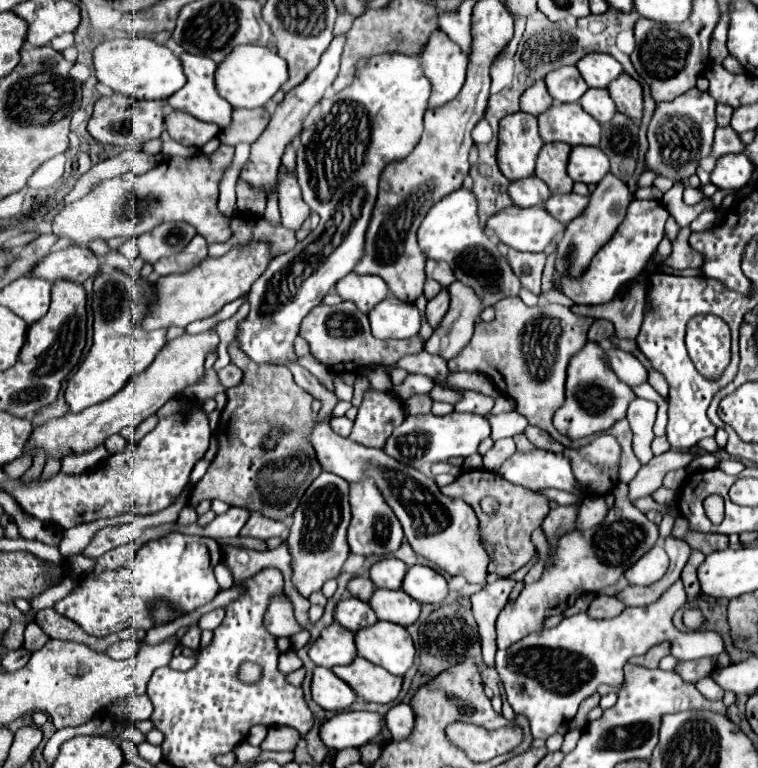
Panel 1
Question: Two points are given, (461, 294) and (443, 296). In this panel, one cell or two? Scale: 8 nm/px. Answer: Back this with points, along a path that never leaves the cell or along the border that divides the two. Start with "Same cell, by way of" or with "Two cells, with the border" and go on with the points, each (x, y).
Two cells, with the border (433, 328), (438, 327), (444, 315), (446, 315), (446, 311), (449, 309), (450, 292), (448, 288)

